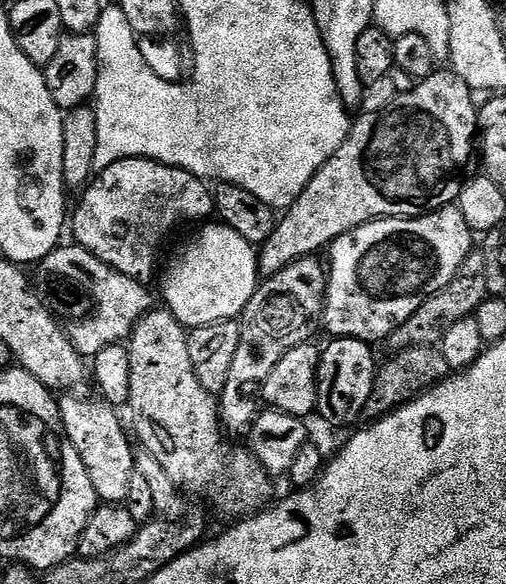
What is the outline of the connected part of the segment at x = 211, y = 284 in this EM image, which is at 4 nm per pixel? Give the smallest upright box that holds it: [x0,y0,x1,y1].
[162,223,260,331]

